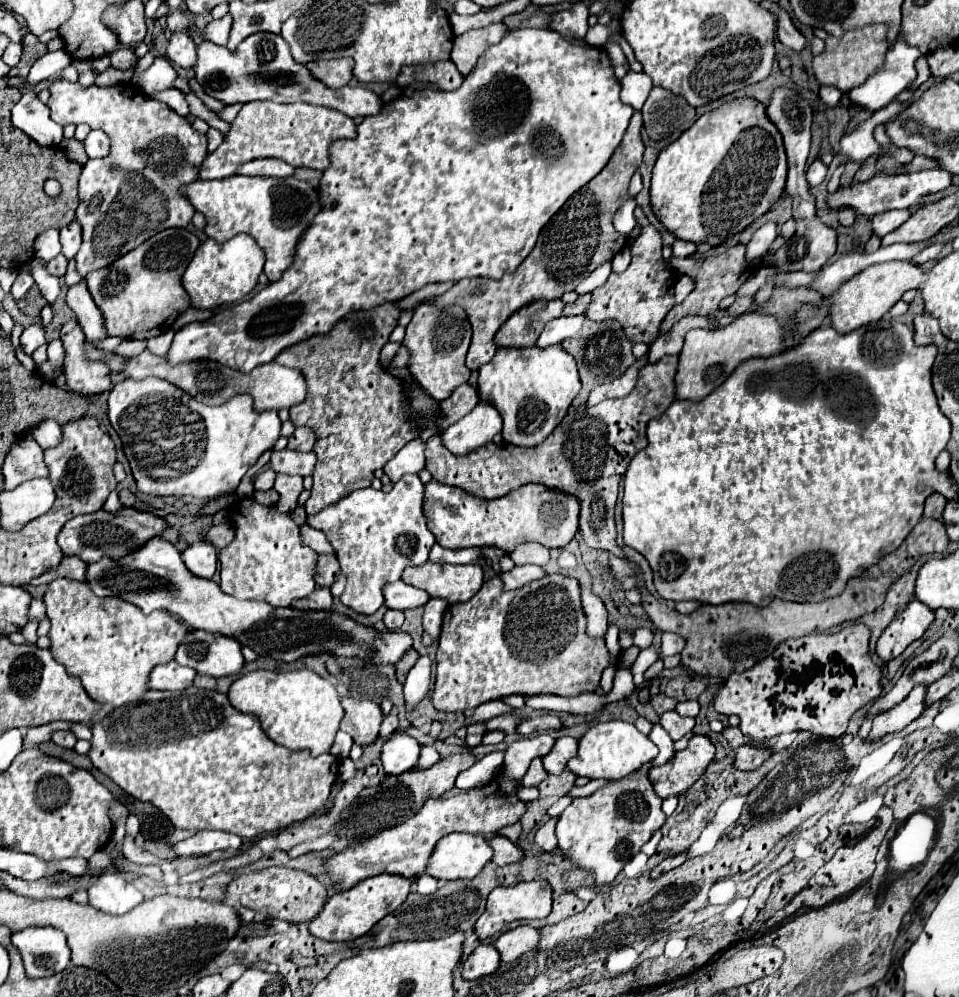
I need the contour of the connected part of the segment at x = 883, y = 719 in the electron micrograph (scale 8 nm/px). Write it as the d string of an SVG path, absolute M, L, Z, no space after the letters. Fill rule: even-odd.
M916 686L900 704L896 704L884 714L878 714L872 722L868 740L874 742L888 734L896 734L904 730L912 720L916 720L924 710L924 692L926 692L926 686Z

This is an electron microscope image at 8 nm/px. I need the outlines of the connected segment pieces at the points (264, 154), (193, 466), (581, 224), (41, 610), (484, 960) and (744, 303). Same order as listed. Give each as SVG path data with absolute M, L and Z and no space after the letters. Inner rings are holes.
M248 102L230 124L224 142L208 154L200 166L200 180L224 180L236 174L236 170L250 160L278 158L294 168L312 168L324 172L330 166L330 146L340 138L354 138L356 124L346 114L324 106L312 106L304 102L276 104L276 102Z
M160 378L146 380L120 380L108 396L108 418L118 432L124 454L130 460L130 468L136 486L144 494L152 496L176 496L176 498L200 498L210 500L220 494L234 492L244 474L258 462L258 458L276 444L280 438L280 418L276 410L254 412L252 398L238 394L220 406L208 406L190 398L184 390L168 384Z
M634 112L630 126L620 142L620 146L614 150L610 162L604 166L604 170L592 178L582 190L578 190L554 218L542 228L538 242L530 256L518 266L514 274L506 274L500 280L488 280L488 278L464 278L454 282L454 286L436 298L426 300L428 304L436 304L440 310L448 306L462 306L468 314L468 320L472 324L472 344L466 356L468 368L478 368L492 360L496 354L496 344L492 342L498 328L522 306L534 300L554 300L562 298L564 292L576 290L576 286L594 272L600 264L612 262L612 258L626 246L626 236L616 232L612 226L612 218L616 210L630 200L628 194L628 182L632 174L638 170L644 154L644 142L640 136L642 130L642 114Z
M32 600L30 610L28 610L28 620L42 620L46 616L46 608L42 600Z
M480 944L464 962L462 974L468 980L478 980L482 976L494 974L500 966L500 952L492 944Z
M738 298L726 312L728 312L730 316L738 316L738 314L746 312L746 310L752 306L752 302L754 302L754 298Z

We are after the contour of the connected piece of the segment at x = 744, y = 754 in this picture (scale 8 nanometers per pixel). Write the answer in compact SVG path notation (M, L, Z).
M742 746L736 750L736 760L734 760L734 766L736 770L742 770L742 772L750 772L750 770L756 770L762 766L762 762L766 758L770 758L772 754L772 748L760 748L760 746Z

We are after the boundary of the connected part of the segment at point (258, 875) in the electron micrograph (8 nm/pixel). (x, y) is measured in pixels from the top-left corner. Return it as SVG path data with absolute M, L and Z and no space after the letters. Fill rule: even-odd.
M276 866L276 868L264 868L258 872L248 872L248 874L236 876L226 886L224 896L226 898L232 896L242 906L252 908L254 912L260 912L266 918L300 924L300 922L310 922L324 908L324 904L328 900L328 890L326 890L324 882L320 882L316 876L312 876L308 872Z

